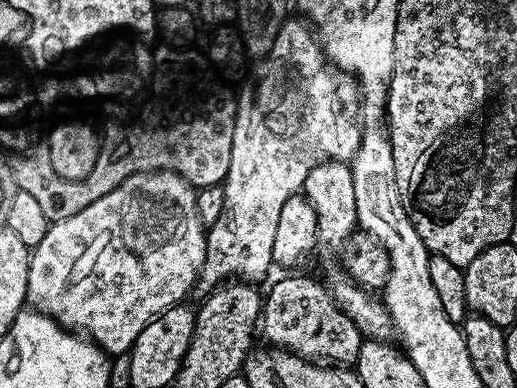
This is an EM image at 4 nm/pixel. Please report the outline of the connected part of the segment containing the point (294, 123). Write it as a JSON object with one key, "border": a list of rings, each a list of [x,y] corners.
{"border":[[[287,18],[276,33],[276,41],[268,54],[261,56],[254,80],[237,96],[236,129],[232,133],[232,161],[228,165],[224,189],[224,205],[220,217],[209,224],[206,252],[200,272],[201,286],[213,289],[241,277],[257,284],[269,273],[274,263],[272,241],[276,241],[276,221],[288,197],[302,191],[308,173],[317,163],[350,161],[362,140],[362,124],[356,118],[356,95],[342,84],[343,76],[328,62],[313,30],[301,18]]]}

